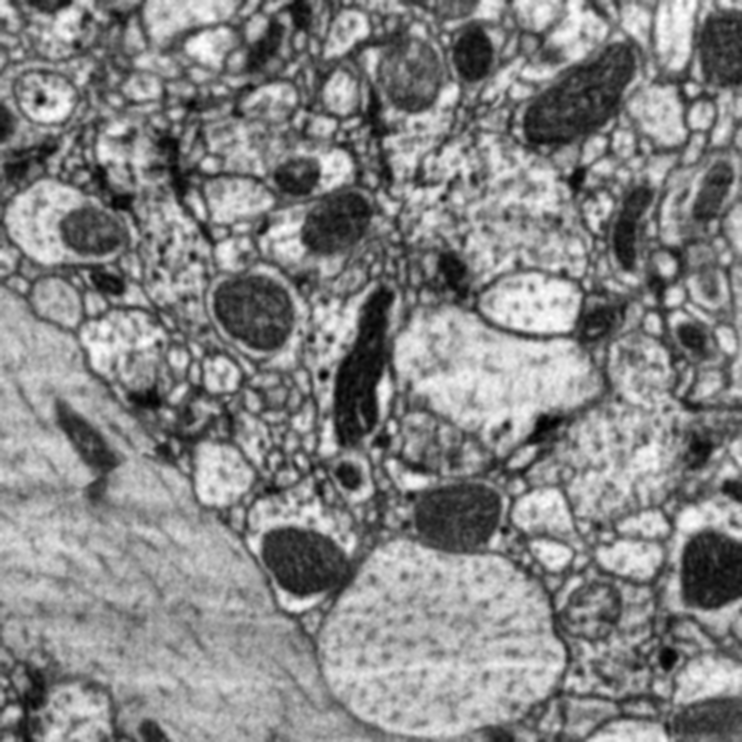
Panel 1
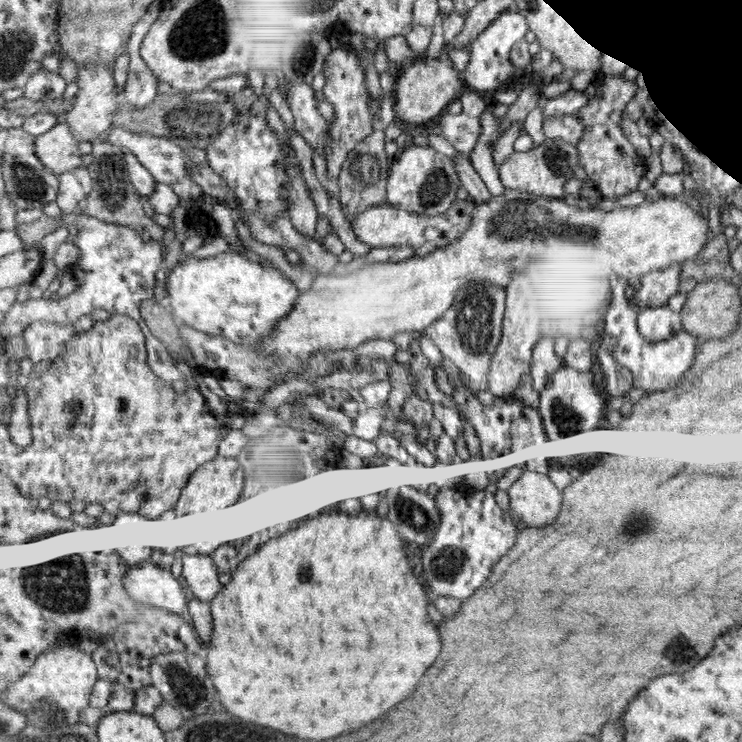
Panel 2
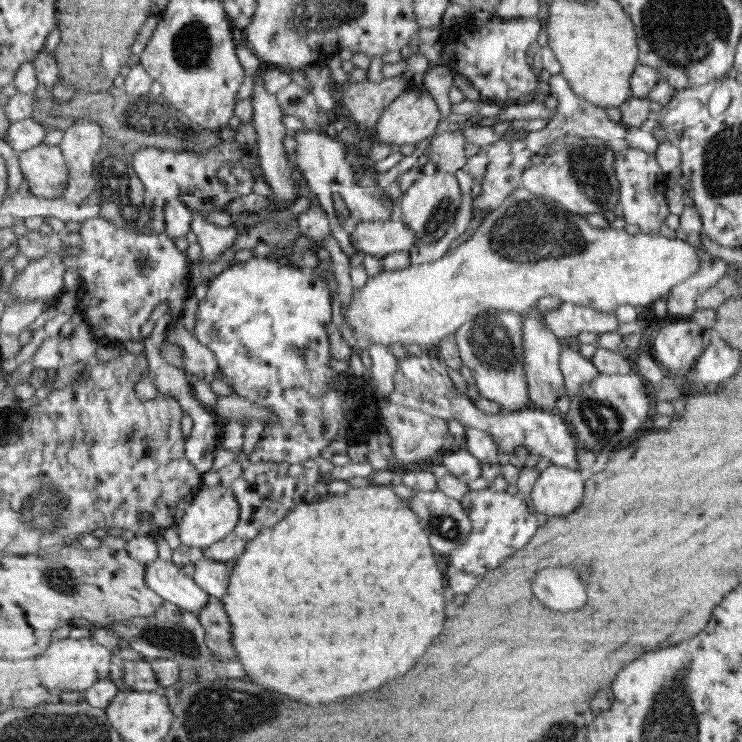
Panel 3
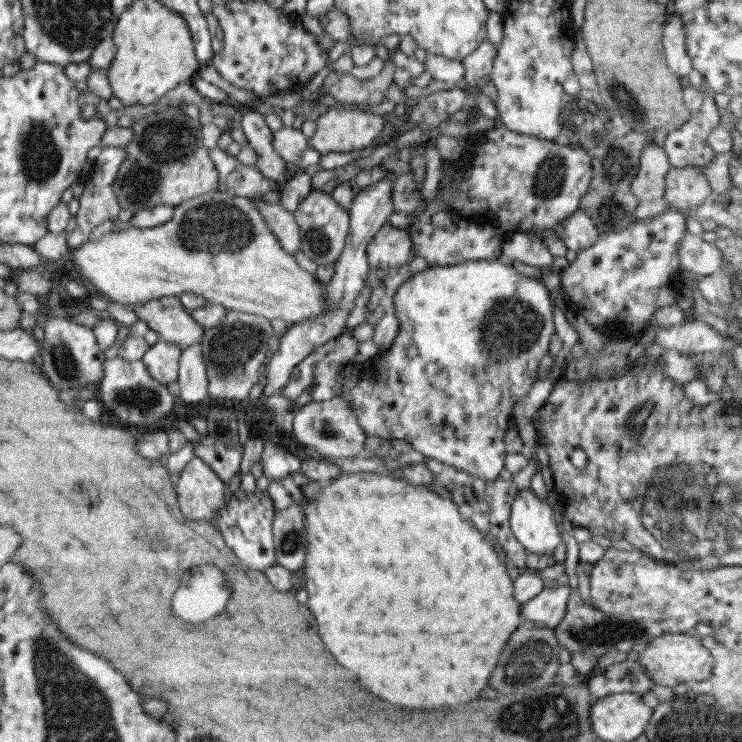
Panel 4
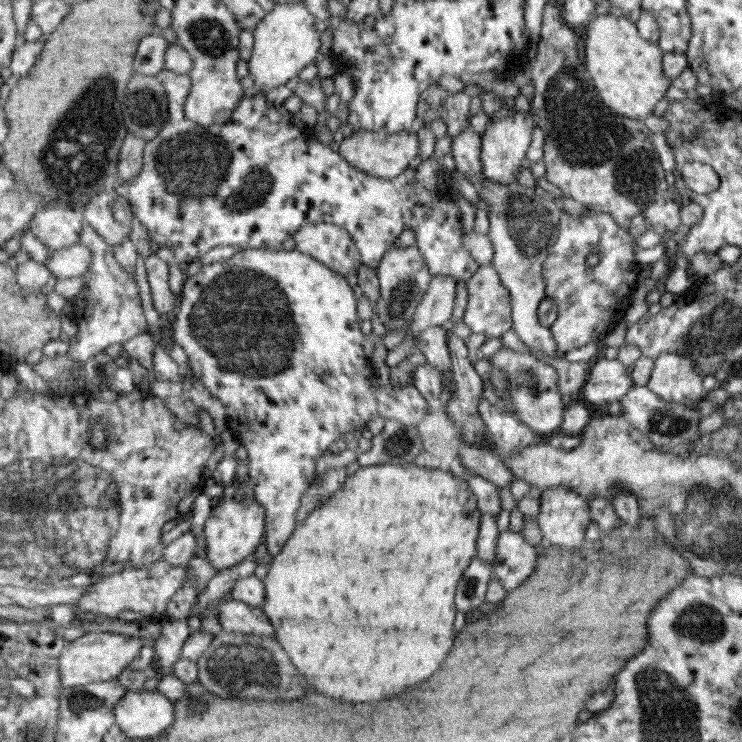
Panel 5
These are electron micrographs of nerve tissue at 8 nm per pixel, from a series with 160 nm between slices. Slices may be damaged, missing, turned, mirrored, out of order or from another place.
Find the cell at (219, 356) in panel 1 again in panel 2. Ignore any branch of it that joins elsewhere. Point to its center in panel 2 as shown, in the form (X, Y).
(544, 362)

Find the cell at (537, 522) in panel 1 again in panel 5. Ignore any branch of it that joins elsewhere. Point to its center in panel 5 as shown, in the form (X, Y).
(235, 526)

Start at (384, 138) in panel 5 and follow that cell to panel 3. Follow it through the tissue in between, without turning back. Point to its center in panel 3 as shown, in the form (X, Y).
(412, 118)

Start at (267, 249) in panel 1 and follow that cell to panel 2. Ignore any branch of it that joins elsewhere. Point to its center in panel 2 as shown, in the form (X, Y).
(382, 227)

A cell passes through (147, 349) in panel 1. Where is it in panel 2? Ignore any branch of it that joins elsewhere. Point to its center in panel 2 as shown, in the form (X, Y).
(654, 367)

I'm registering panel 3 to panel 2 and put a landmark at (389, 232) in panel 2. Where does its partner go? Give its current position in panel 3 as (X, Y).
(404, 239)

